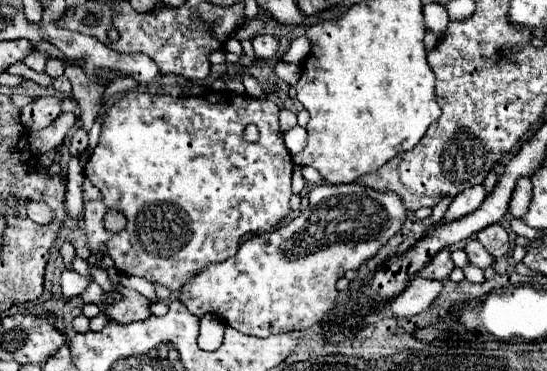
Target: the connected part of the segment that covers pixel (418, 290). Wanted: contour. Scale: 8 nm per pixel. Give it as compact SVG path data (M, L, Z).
M453 268L453 272L445 280L425 280L425 278L417 276L415 280L409 282L409 286L403 294L399 294L391 302L383 304L379 308L379 312L393 312L399 318L411 318L431 306L431 302L441 294L445 282L449 282L449 280L461 282L463 278L465 276L463 276L461 268Z

